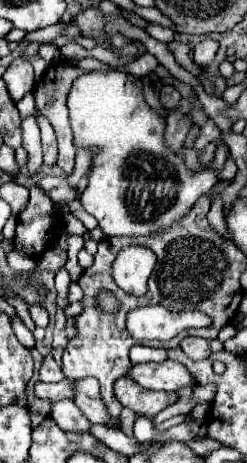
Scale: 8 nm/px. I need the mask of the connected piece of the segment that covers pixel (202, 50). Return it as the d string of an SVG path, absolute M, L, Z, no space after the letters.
M207 38L200 42L193 49L193 61L196 65L202 68L207 68L213 61L219 44L216 40Z

